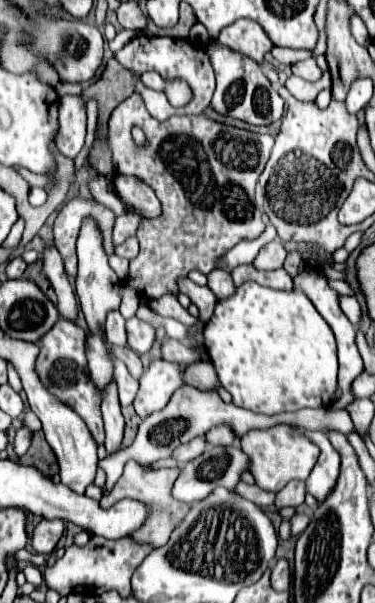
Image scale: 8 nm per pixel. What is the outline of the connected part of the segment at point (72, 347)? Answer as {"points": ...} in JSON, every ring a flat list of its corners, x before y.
{"points":[[60,318,56,322,56,326,42,338,42,346,40,346,40,356,36,360,36,368,40,374,40,380,44,382,44,386,58,396,64,404,68,404,90,428,94,440,98,444,104,442,104,426,102,426,102,416,100,416,100,400,102,400,102,392,98,392,92,384,92,380,88,378,88,366,86,366,86,354,84,354,84,340,86,340,86,332]]}

